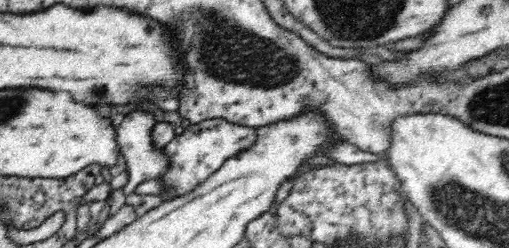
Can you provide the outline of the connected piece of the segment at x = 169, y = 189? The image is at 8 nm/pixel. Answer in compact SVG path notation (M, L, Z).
M204 119L199 123L189 124L183 132L175 135L160 151L166 155L168 164L156 178L161 183L157 197L173 199L185 195L197 187L209 175L217 171L229 157L249 147L254 142L254 128L233 125L224 119Z

